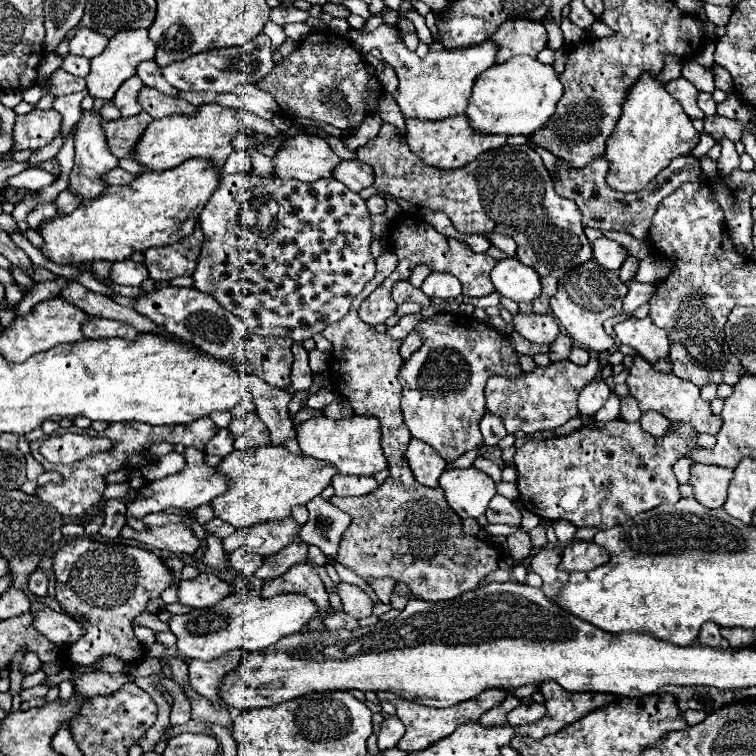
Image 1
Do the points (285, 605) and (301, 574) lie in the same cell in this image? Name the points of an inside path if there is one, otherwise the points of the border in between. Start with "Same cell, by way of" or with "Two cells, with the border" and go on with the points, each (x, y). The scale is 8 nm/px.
Two cells, with the border (261, 596), (263, 598), (287, 594), (307, 596), (318, 608), (318, 614), (300, 633)

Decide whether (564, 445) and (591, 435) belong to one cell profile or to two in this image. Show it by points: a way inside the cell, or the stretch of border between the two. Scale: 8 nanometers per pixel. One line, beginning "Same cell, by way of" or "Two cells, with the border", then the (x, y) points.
Same cell, by way of (575, 439)

